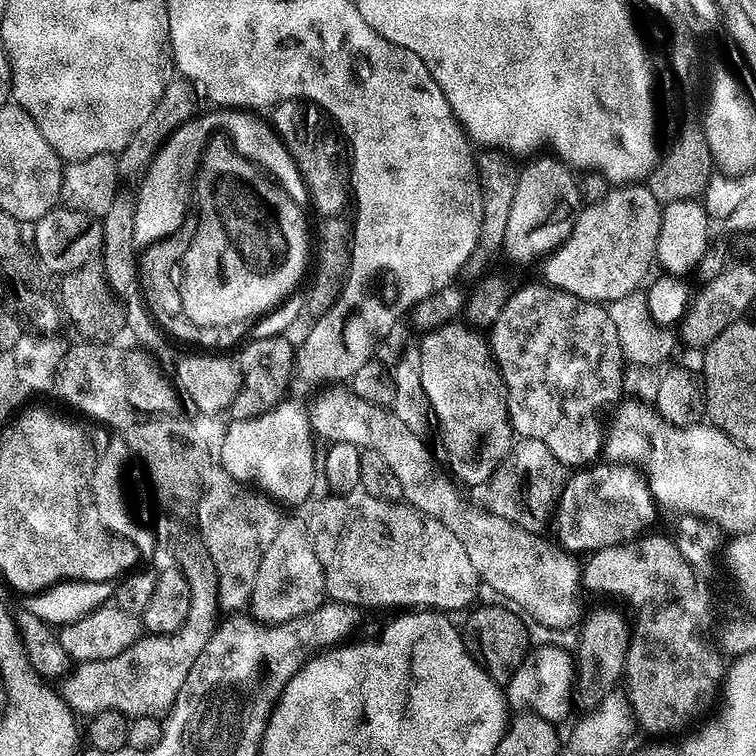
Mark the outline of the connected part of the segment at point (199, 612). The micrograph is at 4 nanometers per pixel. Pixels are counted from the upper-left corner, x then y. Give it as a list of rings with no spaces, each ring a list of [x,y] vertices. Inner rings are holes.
[[[164,516],[157,518],[154,532],[157,537],[168,539],[175,565],[186,582],[190,582],[190,611],[186,613],[186,622],[165,636],[141,635],[134,646],[122,650],[122,654],[114,654],[114,658],[77,663],[62,682],[63,698],[77,717],[91,718],[106,710],[118,710],[129,718],[167,716],[178,698],[178,690],[182,690],[182,682],[186,682],[186,674],[190,674],[190,666],[194,666],[198,654],[206,650],[206,642],[216,632],[222,609],[214,560],[199,535],[184,534],[180,525],[183,523]]]

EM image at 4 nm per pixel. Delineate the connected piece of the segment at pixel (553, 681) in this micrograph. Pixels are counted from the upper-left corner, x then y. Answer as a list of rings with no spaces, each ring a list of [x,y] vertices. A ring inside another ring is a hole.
[[[548,644],[545,648],[533,647],[518,666],[518,670],[508,679],[506,700],[513,709],[532,712],[553,722],[561,722],[574,708],[574,685],[576,683],[576,665],[571,651],[555,648]]]

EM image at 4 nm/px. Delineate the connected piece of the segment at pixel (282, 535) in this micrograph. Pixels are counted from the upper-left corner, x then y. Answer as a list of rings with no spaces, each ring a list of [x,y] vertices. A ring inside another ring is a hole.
[[[281,519],[278,534],[274,534],[266,554],[262,554],[262,562],[258,562],[258,578],[254,578],[250,601],[251,613],[261,622],[281,624],[310,614],[325,602],[326,582],[322,574],[322,562],[318,562],[318,554],[314,554],[314,542],[308,532],[307,519]]]

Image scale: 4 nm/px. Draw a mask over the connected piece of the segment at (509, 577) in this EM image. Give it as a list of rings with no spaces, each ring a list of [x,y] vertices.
[[[348,386],[325,388],[328,389],[313,402],[312,408],[307,409],[313,433],[319,439],[321,436],[328,444],[350,442],[361,450],[375,450],[378,454],[382,454],[382,458],[386,458],[386,466],[390,466],[390,470],[394,470],[395,476],[398,477],[398,482],[402,482],[403,499],[424,516],[442,522],[442,526],[446,526],[446,530],[450,530],[450,534],[454,534],[454,538],[462,542],[462,547],[466,549],[466,554],[470,557],[474,572],[478,574],[481,583],[506,598],[505,601],[518,609],[529,621],[534,620],[554,630],[564,630],[579,623],[581,614],[578,592],[582,590],[583,573],[581,565],[579,563],[576,565],[577,557],[573,553],[564,551],[559,543],[552,541],[551,544],[550,541],[543,540],[545,538],[543,535],[527,532],[511,520],[504,520],[495,514],[486,516],[470,508],[460,497],[455,482],[442,469],[436,468],[435,462],[432,461],[431,450],[424,445],[425,437],[411,431],[391,407],[366,402],[366,398],[360,398]]]

